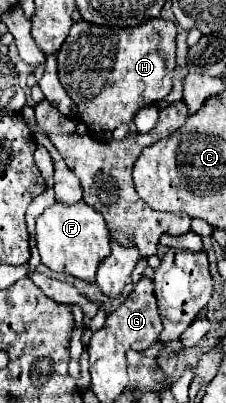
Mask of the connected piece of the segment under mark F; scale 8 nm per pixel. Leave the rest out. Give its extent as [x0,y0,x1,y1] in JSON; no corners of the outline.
[36,202,110,280]

